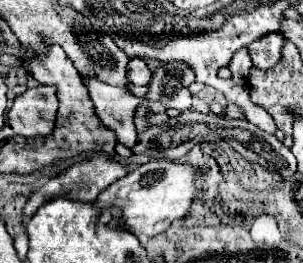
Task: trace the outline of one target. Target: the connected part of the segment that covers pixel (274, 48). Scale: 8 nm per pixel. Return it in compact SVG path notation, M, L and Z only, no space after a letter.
M267 34L265 38L259 38L253 44L249 44L247 48L251 54L253 66L261 70L271 70L281 58L283 44L285 44L285 38L281 34Z

